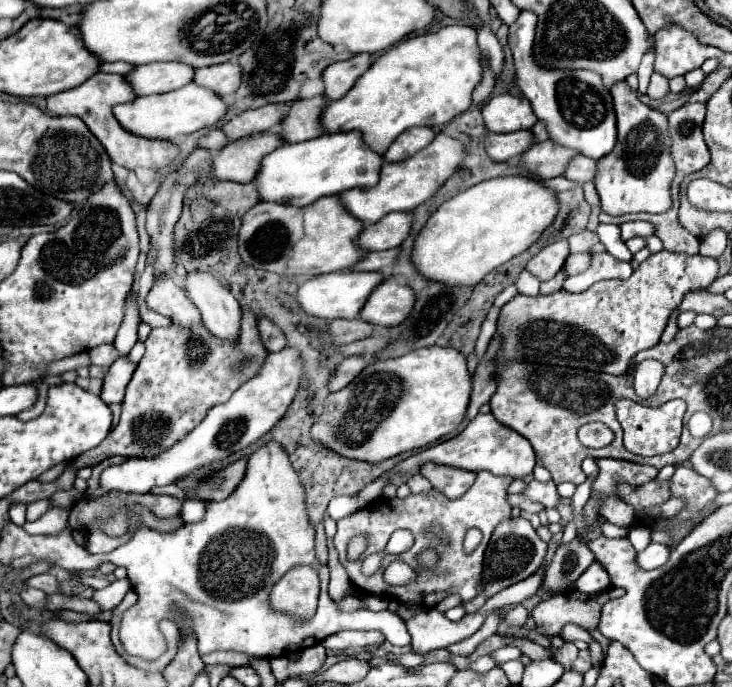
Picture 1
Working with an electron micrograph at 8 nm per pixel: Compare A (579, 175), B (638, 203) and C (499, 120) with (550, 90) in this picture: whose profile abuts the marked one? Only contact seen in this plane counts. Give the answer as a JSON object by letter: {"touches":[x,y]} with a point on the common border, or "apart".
{"A":{"touches":[588,156]},"B":{"touches":[616,125]},"C":{"touches":[530,106]}}

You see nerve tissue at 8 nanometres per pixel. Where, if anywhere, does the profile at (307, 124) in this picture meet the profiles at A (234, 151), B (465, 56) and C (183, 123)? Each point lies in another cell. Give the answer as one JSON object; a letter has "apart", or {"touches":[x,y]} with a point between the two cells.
{"A":{"touches":[281,136]},"B":{"touches":[321,116]},"C":"apart"}

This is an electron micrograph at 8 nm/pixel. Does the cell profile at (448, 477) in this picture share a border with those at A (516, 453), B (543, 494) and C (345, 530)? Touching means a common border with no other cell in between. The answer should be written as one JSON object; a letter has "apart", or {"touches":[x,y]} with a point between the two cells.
{"A":{"touches":[448,465]},"B":"apart","C":{"touches":[452,498]}}

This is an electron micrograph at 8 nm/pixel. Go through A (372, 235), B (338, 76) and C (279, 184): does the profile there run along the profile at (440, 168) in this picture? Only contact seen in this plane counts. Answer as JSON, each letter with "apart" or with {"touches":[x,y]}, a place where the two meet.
{"A":{"touches":[387,214]},"B":"apart","C":{"touches":[366,186]}}

